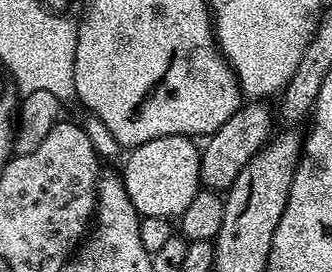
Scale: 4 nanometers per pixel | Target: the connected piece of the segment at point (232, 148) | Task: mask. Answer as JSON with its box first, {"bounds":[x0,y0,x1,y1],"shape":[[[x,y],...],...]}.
{"bounds":[200,100,276,192],"shape":[[[262,100],[247,101],[239,106],[233,116],[224,120],[224,124],[220,124],[220,128],[214,134],[205,139],[206,147],[203,145],[200,150],[202,156],[200,183],[205,189],[215,192],[229,190],[236,176],[240,176],[244,164],[248,164],[248,160],[252,160],[252,156],[256,156],[270,141],[276,118],[271,107],[269,110],[266,106],[269,105]]]}

